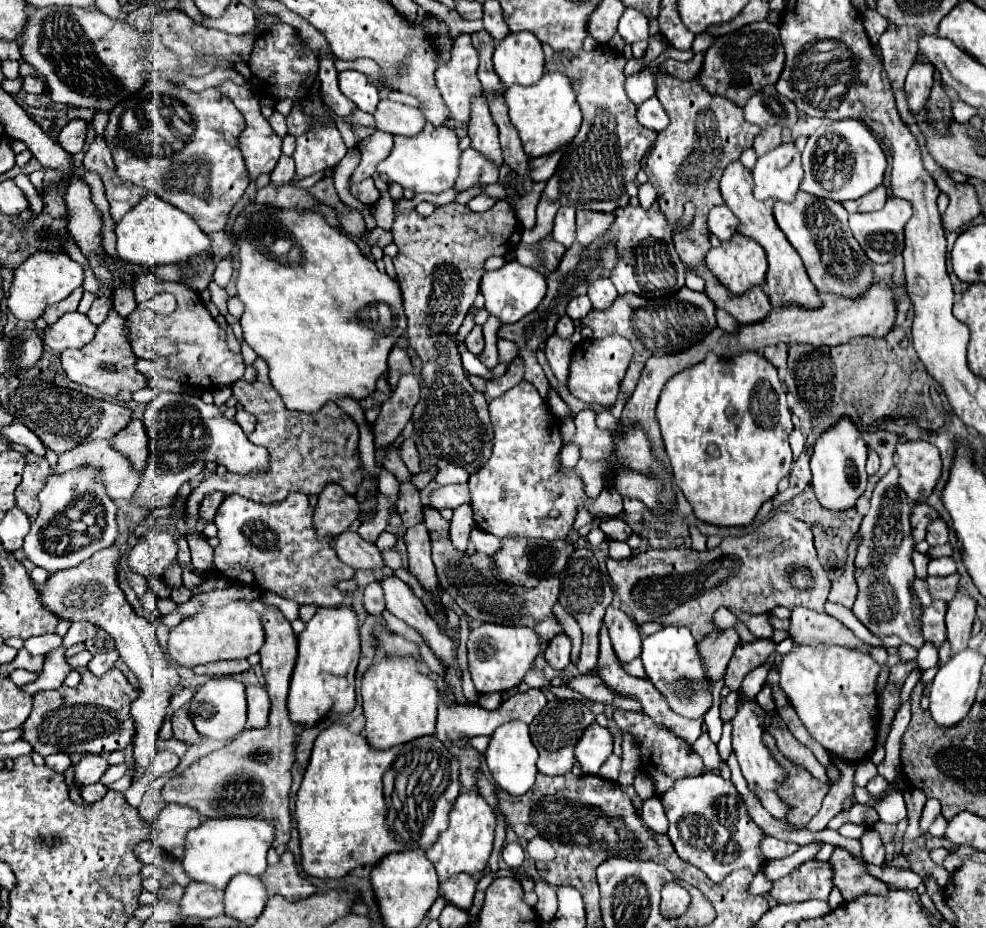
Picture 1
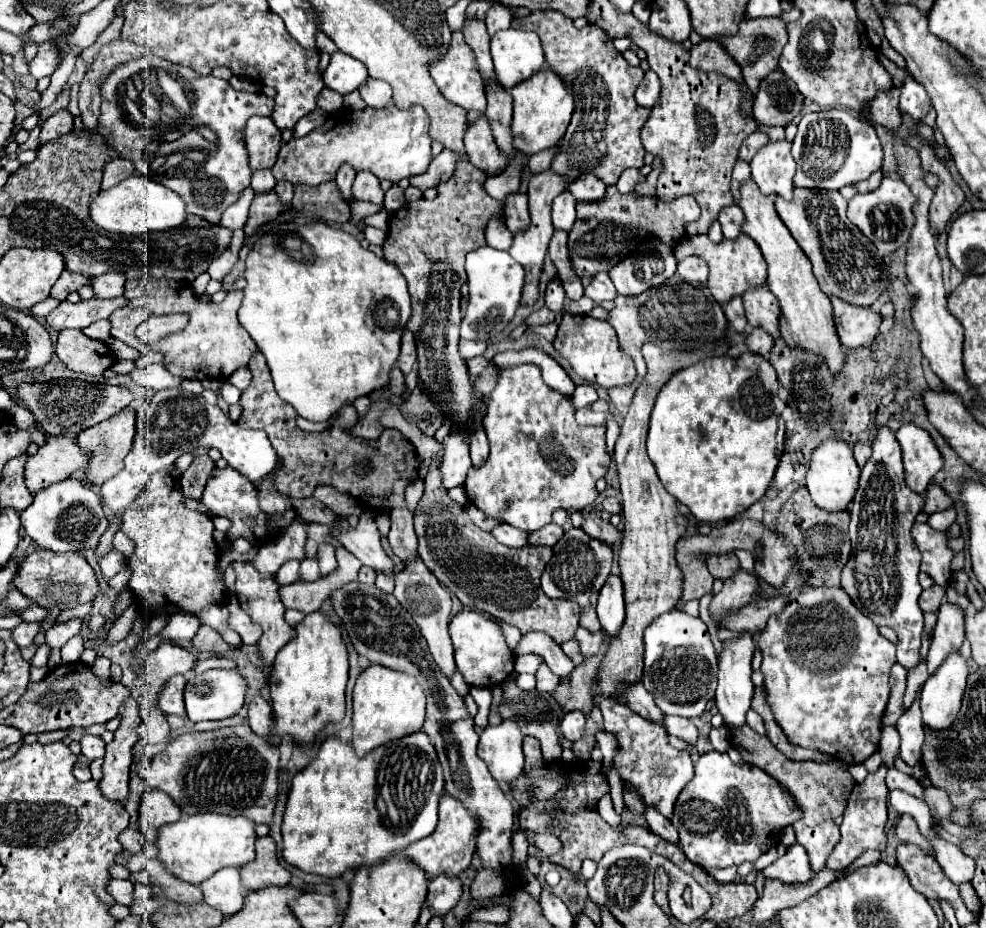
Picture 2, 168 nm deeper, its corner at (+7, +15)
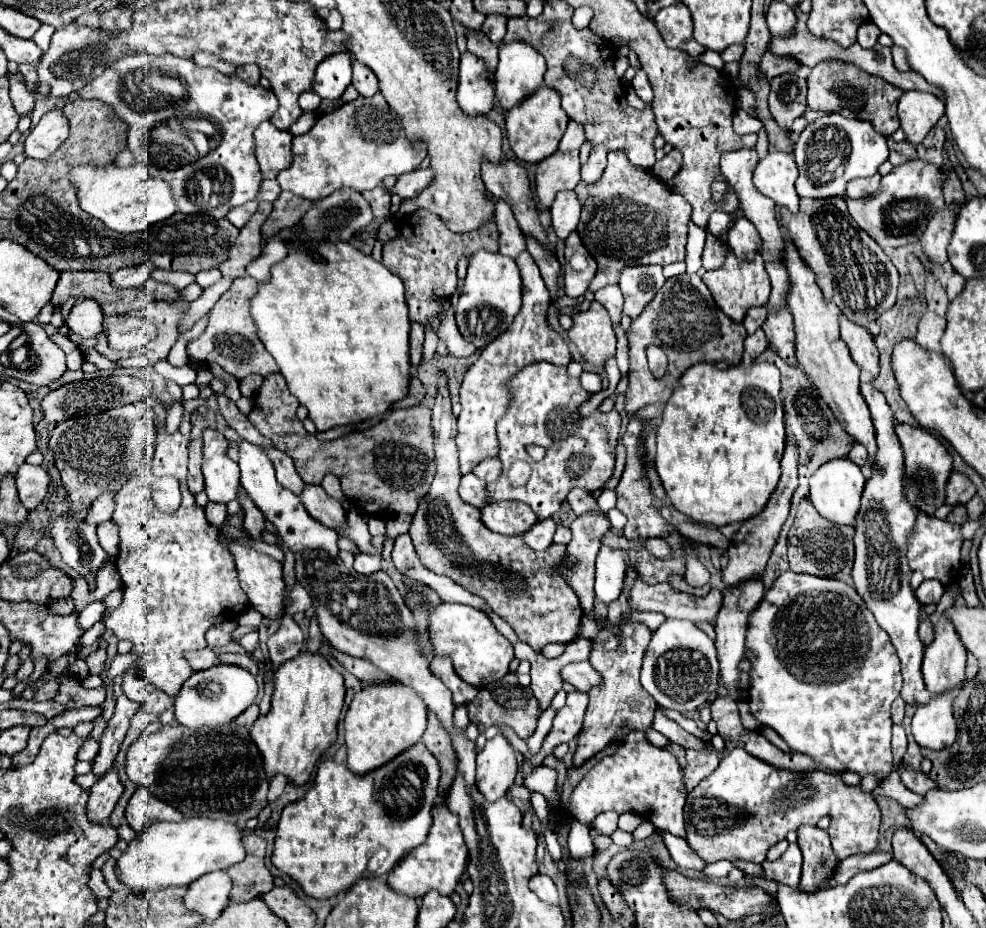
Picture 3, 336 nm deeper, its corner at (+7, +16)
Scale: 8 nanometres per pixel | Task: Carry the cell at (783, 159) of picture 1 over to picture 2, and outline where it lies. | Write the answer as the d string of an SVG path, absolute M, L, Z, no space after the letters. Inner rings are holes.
M789 141L767 143L761 149L761 153L753 157L751 173L761 193L765 195L775 193L789 201L793 197L793 175L795 175L791 143Z

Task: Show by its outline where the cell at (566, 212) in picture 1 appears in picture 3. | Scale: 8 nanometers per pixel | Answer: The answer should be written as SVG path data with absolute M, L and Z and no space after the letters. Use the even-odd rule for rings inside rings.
M559 192L553 206L551 206L551 216L553 216L553 228L555 234L565 240L569 236L569 232L573 232L577 228L579 222L579 210L581 204L575 196L575 192Z

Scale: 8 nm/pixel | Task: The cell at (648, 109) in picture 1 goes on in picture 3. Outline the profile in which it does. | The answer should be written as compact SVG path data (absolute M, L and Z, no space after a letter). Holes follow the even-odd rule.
M639 70L639 72L637 72L637 76L631 80L631 86L635 88L637 96L639 96L645 104L653 102L653 90L651 90L651 84L649 84L647 74L645 74L643 70Z

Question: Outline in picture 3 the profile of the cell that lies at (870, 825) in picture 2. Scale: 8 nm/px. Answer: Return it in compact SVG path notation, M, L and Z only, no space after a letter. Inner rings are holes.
M735 748L727 752L719 766L709 774L709 778L701 780L693 792L687 794L685 802L685 830L689 846L707 862L717 860L745 860L761 864L771 846L787 836L789 830L797 830L801 824L817 824L823 816L831 816L831 824L827 828L833 844L833 852L837 860L845 860L853 854L869 854L879 846L879 826L881 826L881 810L871 792L863 792L861 786L847 786L837 776L825 774L821 770L815 772L789 772L773 768L755 756L747 754L743 748Z

